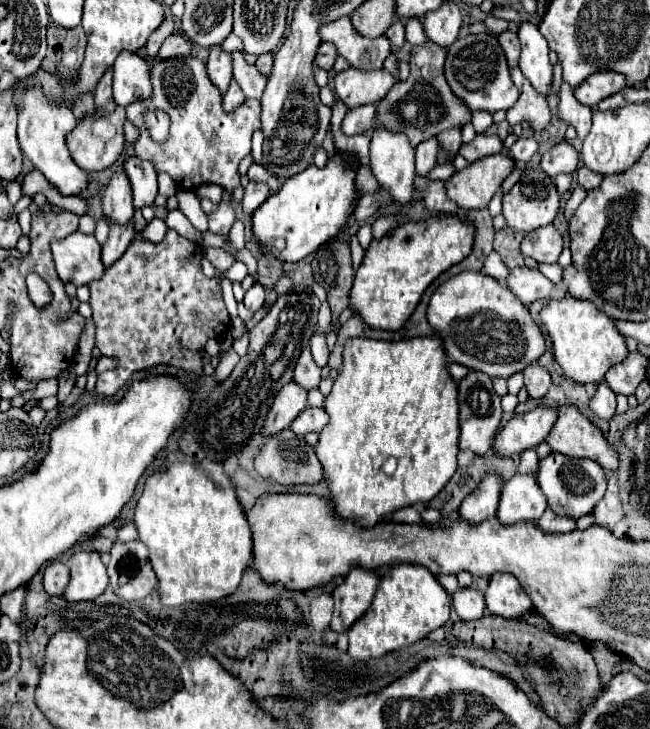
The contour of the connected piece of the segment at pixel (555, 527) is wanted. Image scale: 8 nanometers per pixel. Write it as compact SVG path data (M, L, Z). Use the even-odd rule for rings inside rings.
M549 509L533 523L545 533L565 533L565 531L575 529L575 519L561 519L559 515L553 515Z

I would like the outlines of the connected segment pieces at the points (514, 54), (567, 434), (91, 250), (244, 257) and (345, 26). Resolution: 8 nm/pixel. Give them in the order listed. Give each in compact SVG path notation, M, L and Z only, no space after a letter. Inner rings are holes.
M503 31L499 35L499 43L507 55L507 63L509 67L515 67L517 65L517 59L519 59L519 39L517 39L517 33L511 33L511 31Z
M527 399L525 403L519 403L515 413L525 413L525 411L531 411L535 407L557 407L557 421L547 437L547 443L551 447L553 453L561 453L561 455L571 455L571 457L587 457L587 459L593 459L597 461L603 469L607 471L615 471L617 469L617 453L611 449L611 445L605 441L605 437L601 435L601 431L591 425L591 421L587 417L583 417L579 413L579 409L575 405L561 405L557 401L551 401L551 399Z
M75 231L73 235L51 243L53 261L61 281L71 281L77 287L89 285L103 275L99 261L99 241L93 235Z
M243 249L243 251L239 251L237 254L237 260L244 262L248 266L250 275L254 275L257 272L257 260L253 257L249 250Z
M341 17L333 23L319 27L319 37L323 43L333 43L337 53L349 61L351 67L377 71L383 67L385 57L391 51L391 45L385 37L365 39L357 35L349 17Z

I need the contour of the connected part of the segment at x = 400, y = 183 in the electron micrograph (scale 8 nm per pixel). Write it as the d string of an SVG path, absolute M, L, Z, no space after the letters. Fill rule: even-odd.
M387 129L373 133L371 171L379 181L379 187L389 191L397 203L407 205L409 199L415 199L415 149L405 135L389 133Z

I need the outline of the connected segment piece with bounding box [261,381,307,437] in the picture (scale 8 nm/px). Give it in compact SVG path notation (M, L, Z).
M289 383L285 385L273 405L269 407L267 411L267 417L265 417L265 425L261 429L261 435L263 437L271 437L271 435L277 435L279 431L287 429L289 423L307 407L307 391L303 391L303 387L299 387L297 383Z

